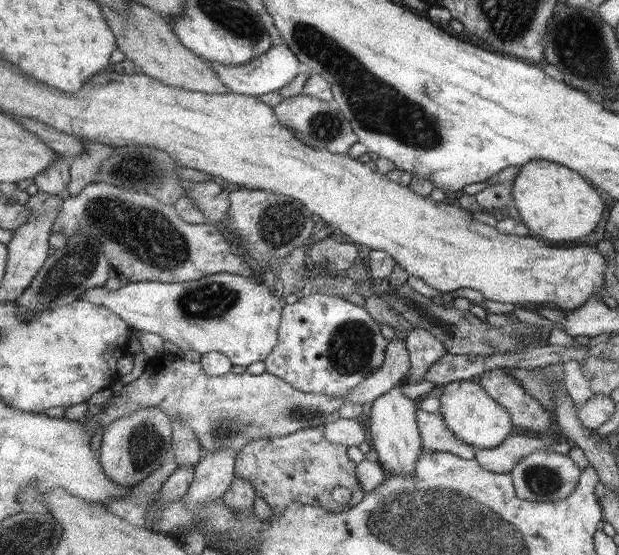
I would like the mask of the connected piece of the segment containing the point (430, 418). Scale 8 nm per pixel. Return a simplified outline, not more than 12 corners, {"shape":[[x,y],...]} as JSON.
{"shape":[[418,408],[424,451],[473,458],[476,448],[458,440],[440,413]]}

